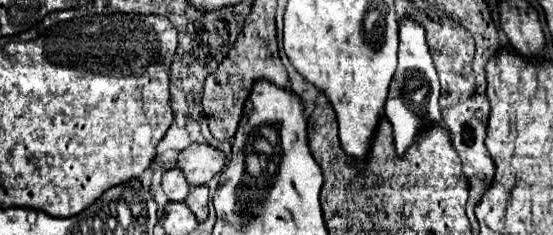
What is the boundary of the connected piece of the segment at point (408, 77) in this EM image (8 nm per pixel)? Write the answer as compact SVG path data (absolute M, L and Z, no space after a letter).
M401 18L399 22L399 66L393 76L389 96L385 102L385 114L389 122L393 124L393 136L395 136L395 148L399 156L409 148L409 144L415 140L415 134L423 126L439 124L441 122L441 110L439 110L439 80L437 72L431 60L431 52L427 46L425 28L413 20L413 18Z

